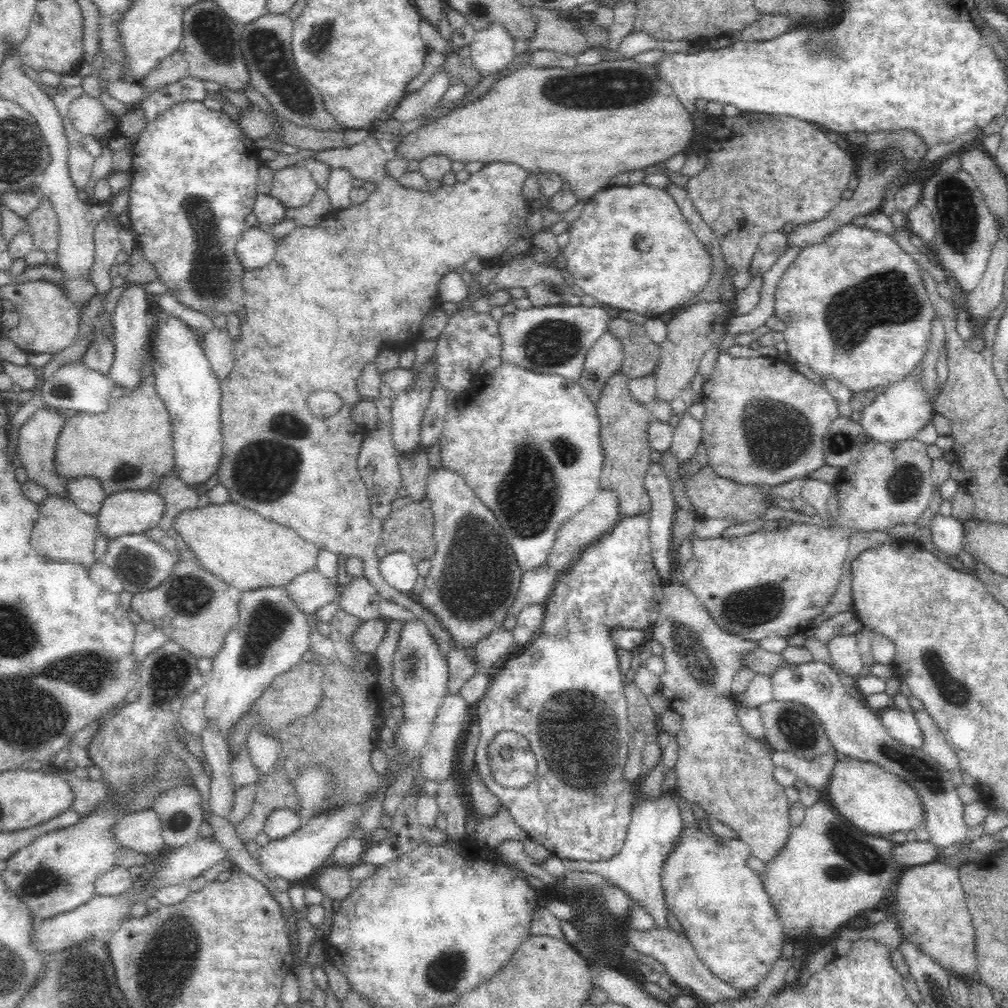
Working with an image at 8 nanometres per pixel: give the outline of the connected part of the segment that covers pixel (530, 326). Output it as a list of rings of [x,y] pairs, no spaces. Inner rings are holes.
[[[553,305],[546,307],[531,307],[529,309],[516,309],[514,313],[504,314],[498,322],[500,333],[502,363],[516,363],[520,368],[524,367],[538,373],[560,375],[564,378],[577,381],[581,375],[584,359],[588,350],[604,332],[607,324],[612,320],[603,306],[580,305]]]

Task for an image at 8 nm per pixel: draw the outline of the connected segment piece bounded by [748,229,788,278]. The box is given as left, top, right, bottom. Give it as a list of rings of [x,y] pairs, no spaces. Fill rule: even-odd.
[[[782,229],[765,232],[758,243],[754,256],[752,256],[750,266],[748,266],[751,278],[757,275],[763,277],[787,247],[787,234]]]

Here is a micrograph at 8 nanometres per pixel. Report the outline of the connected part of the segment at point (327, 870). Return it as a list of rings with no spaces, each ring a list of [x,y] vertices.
[[[327,863],[316,878],[316,886],[334,900],[335,905],[352,892],[350,869],[352,866]]]

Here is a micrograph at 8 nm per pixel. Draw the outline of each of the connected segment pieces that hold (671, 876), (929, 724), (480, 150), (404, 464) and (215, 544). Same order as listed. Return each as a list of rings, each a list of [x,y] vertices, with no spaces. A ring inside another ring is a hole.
[[[684,827],[680,842],[676,842],[672,852],[668,852],[660,870],[664,904],[682,925],[697,957],[720,981],[741,993],[756,990],[760,982],[769,976],[772,966],[780,960],[786,941],[782,923],[772,908],[759,875],[747,865],[750,855],[751,848],[743,840],[720,838],[715,834],[710,836],[700,828]]]
[[[914,710],[913,714],[923,732],[922,748],[924,752],[951,772],[959,770],[959,759],[952,748],[950,748],[948,742],[946,742],[934,719],[926,710],[919,712]]]
[[[612,60],[572,69],[526,65],[502,77],[479,99],[410,132],[392,156],[404,157],[406,162],[419,161],[432,153],[444,154],[452,162],[463,161],[465,164],[508,161],[520,165],[528,174],[538,171],[559,173],[568,183],[573,198],[587,201],[600,189],[610,186],[610,179],[619,172],[645,169],[665,162],[675,154],[684,154],[695,138],[690,111],[677,99],[670,84],[658,77],[656,64]]]
[[[416,448],[412,456],[400,456],[401,486],[406,489],[410,499],[421,502],[426,497],[427,479],[431,470],[427,449]]]
[[[204,501],[195,510],[184,510],[178,514],[173,526],[183,539],[182,544],[185,548],[192,551],[200,561],[199,566],[222,579],[228,586],[238,588],[242,593],[256,588],[266,588],[266,586],[285,586],[299,574],[316,568],[319,554],[316,544],[303,540],[296,531],[268,522],[256,512],[232,502],[214,505]]]

